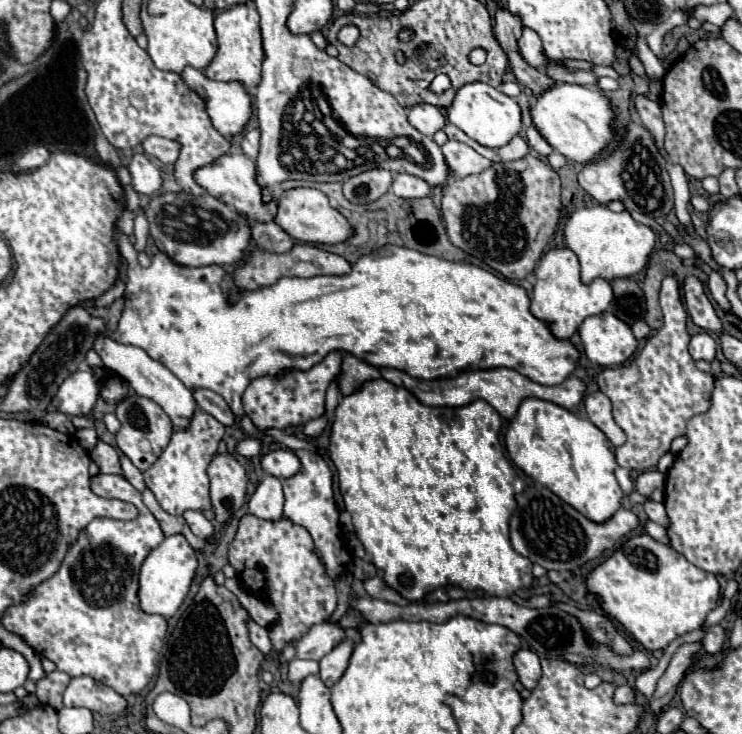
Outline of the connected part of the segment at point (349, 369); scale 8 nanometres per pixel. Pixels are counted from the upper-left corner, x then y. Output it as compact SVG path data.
M349 353L343 357L343 367L339 375L339 387L341 395L349 395L361 387L361 383L369 379L377 379L381 373L373 367L367 365L367 361L359 361L359 357L351 357Z

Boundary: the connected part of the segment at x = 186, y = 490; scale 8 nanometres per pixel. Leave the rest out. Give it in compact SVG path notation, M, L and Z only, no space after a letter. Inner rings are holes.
M201 409L195 411L195 417L191 417L191 425L187 429L173 431L167 449L143 473L145 485L153 491L155 499L167 513L183 515L189 509L195 509L195 511L211 509L207 465L211 463L213 455L217 453L217 447L219 447L219 441L223 435L225 435L225 425Z

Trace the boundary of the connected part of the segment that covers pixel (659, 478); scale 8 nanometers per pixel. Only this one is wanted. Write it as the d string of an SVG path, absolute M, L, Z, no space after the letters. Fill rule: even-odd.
M657 469L655 471L643 471L639 473L639 477L635 479L635 489L643 495L643 497L649 497L653 489L663 489L663 479L665 475L659 473Z

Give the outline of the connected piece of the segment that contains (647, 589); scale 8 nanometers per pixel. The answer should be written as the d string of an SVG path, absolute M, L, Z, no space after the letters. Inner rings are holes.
M635 535L623 543L611 557L607 557L603 563L599 563L589 575L587 575L587 591L599 597L601 609L605 615L609 615L613 621L621 623L625 631L641 643L647 651L665 649L673 639L679 635L685 635L689 631L695 631L703 627L707 613L717 605L719 601L719 583L713 573L701 571L695 565L691 565L681 553L675 553L665 543L655 541L649 535Z

